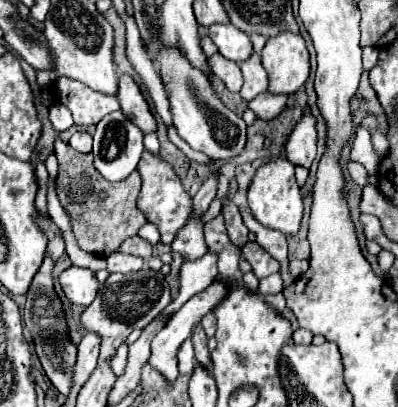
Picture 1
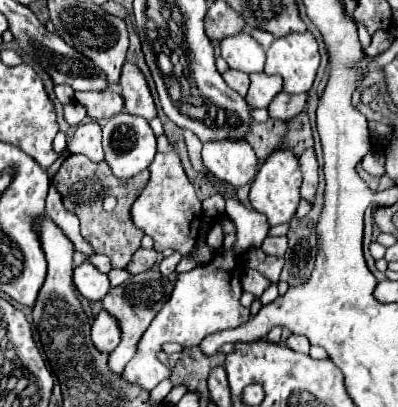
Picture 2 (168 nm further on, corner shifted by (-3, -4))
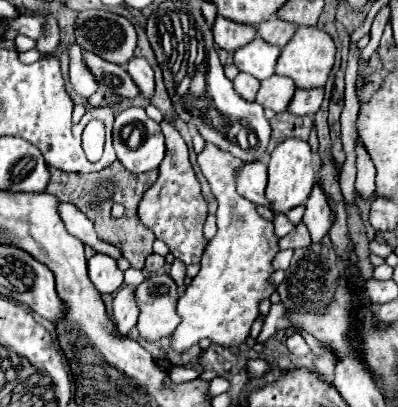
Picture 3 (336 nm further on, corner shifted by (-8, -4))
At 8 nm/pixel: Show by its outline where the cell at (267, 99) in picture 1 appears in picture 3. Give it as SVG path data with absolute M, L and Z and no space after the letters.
M314 87L314 89L296 89L296 95L288 107L290 113L294 115L308 115L316 113L320 109L320 103L324 99L324 87Z

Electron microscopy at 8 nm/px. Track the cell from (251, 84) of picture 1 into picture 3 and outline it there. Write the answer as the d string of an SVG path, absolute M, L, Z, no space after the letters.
M272 75L270 79L262 81L256 101L262 107L268 107L268 109L272 109L276 113L282 113L282 111L288 109L290 101L294 97L294 91L296 91L296 85L294 85L292 79L280 77L280 75Z

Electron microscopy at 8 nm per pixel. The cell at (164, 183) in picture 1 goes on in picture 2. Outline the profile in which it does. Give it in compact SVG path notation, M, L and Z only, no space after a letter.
M167 137L157 139L157 155L149 167L151 179L139 199L131 207L133 223L143 229L155 241L155 251L175 249L179 253L189 253L199 237L201 223L201 201L195 195L193 185L189 183L177 151L169 145Z

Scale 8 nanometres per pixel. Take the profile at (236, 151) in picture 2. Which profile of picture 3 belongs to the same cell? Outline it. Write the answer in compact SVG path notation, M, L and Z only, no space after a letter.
M244 163L244 167L238 171L238 193L246 199L250 199L256 205L262 205L270 211L272 203L266 199L266 163Z

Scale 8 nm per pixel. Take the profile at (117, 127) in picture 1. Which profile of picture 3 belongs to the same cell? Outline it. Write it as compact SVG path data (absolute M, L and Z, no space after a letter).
M130 107L118 113L114 121L114 149L118 153L118 161L132 173L146 173L146 171L158 169L166 153L164 135L160 131L160 125L152 121L142 107Z

